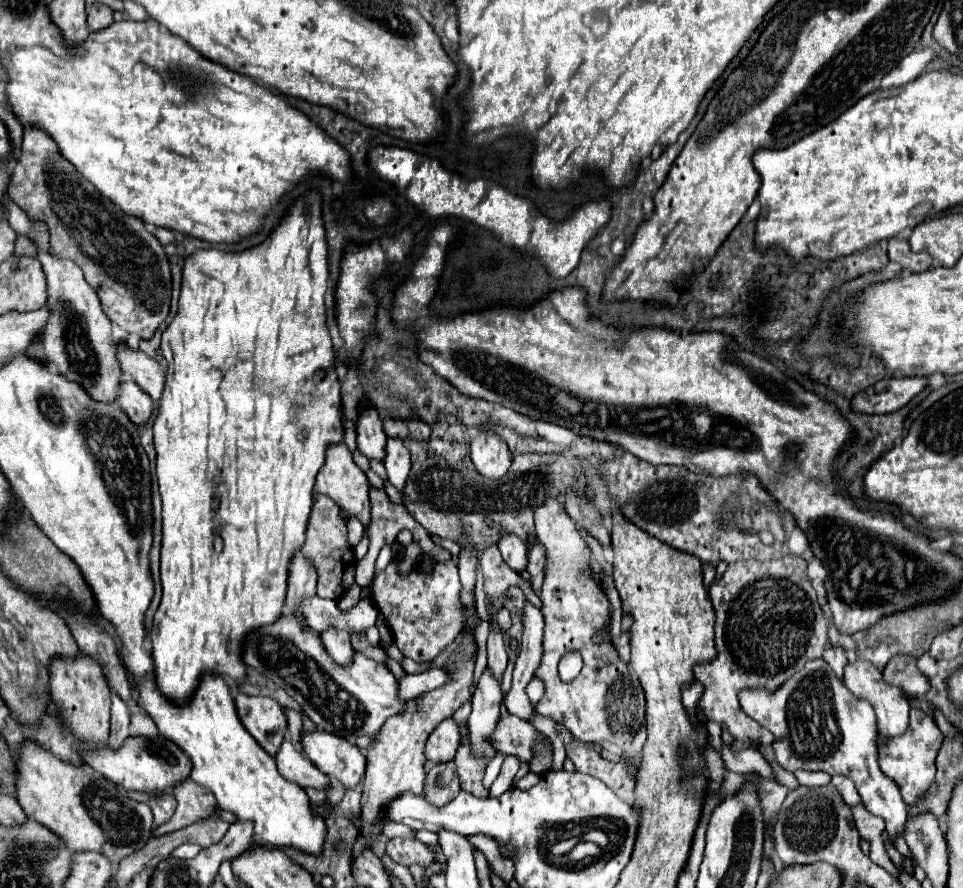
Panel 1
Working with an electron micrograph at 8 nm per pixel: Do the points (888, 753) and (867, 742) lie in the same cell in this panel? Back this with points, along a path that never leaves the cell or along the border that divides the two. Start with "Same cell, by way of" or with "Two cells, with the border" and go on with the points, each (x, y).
Two cells, with the border (879, 737), (877, 746), (881, 770), (890, 779), (894, 780), (894, 783), (899, 787), (903, 800), (909, 806)

